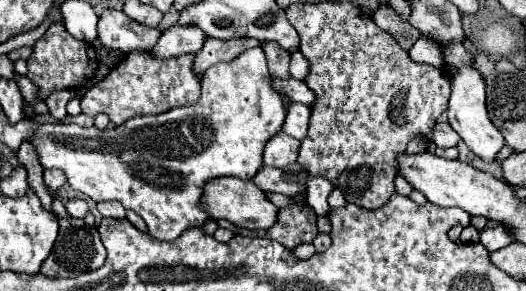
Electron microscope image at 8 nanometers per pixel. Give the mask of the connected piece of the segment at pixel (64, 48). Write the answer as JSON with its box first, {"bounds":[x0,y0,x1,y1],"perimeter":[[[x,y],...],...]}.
{"bounds":[28,23,98,101],"perimeter":[[[52,23],[44,37],[36,41],[36,45],[32,47],[32,55],[28,59],[28,79],[38,87],[38,97],[36,101],[46,101],[48,95],[52,95],[54,91],[60,89],[80,89],[82,85],[86,85],[94,73],[98,69],[98,59],[96,59],[96,51],[90,43],[78,41],[76,37],[68,35],[68,31],[64,29],[62,23]]]}

